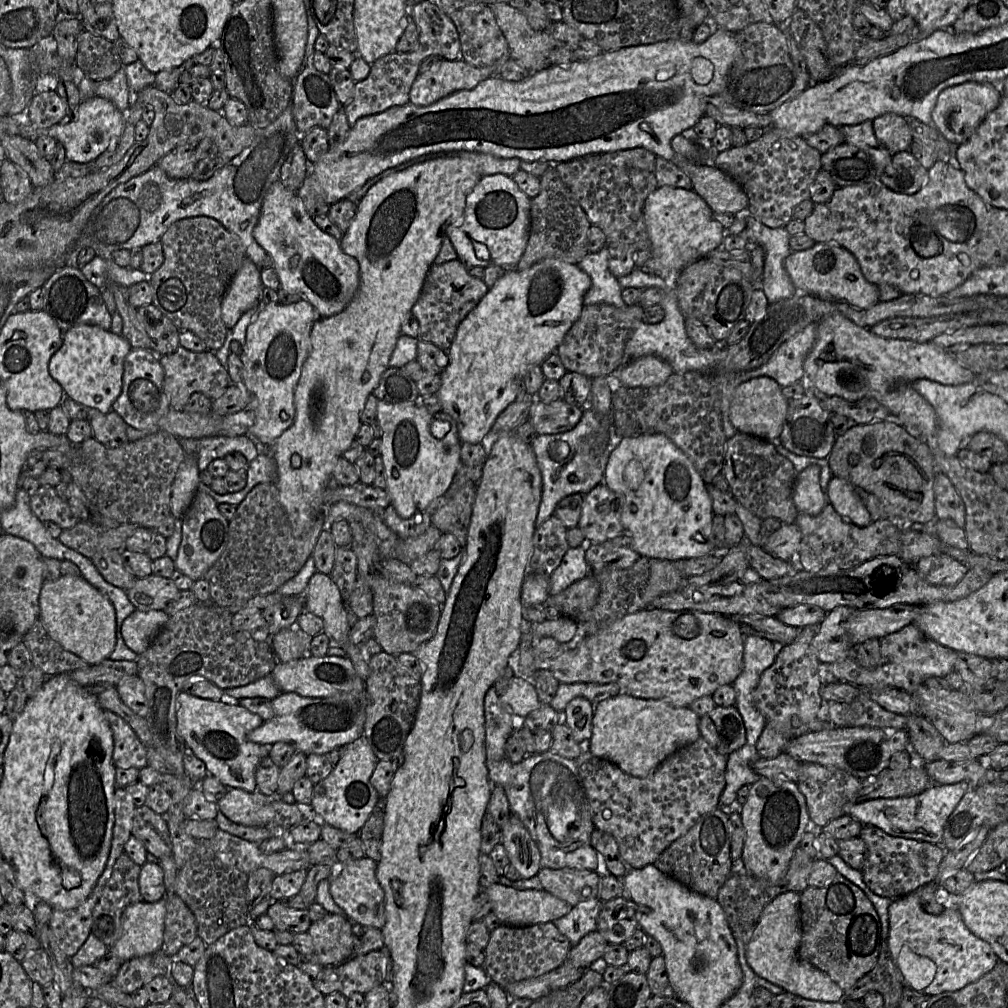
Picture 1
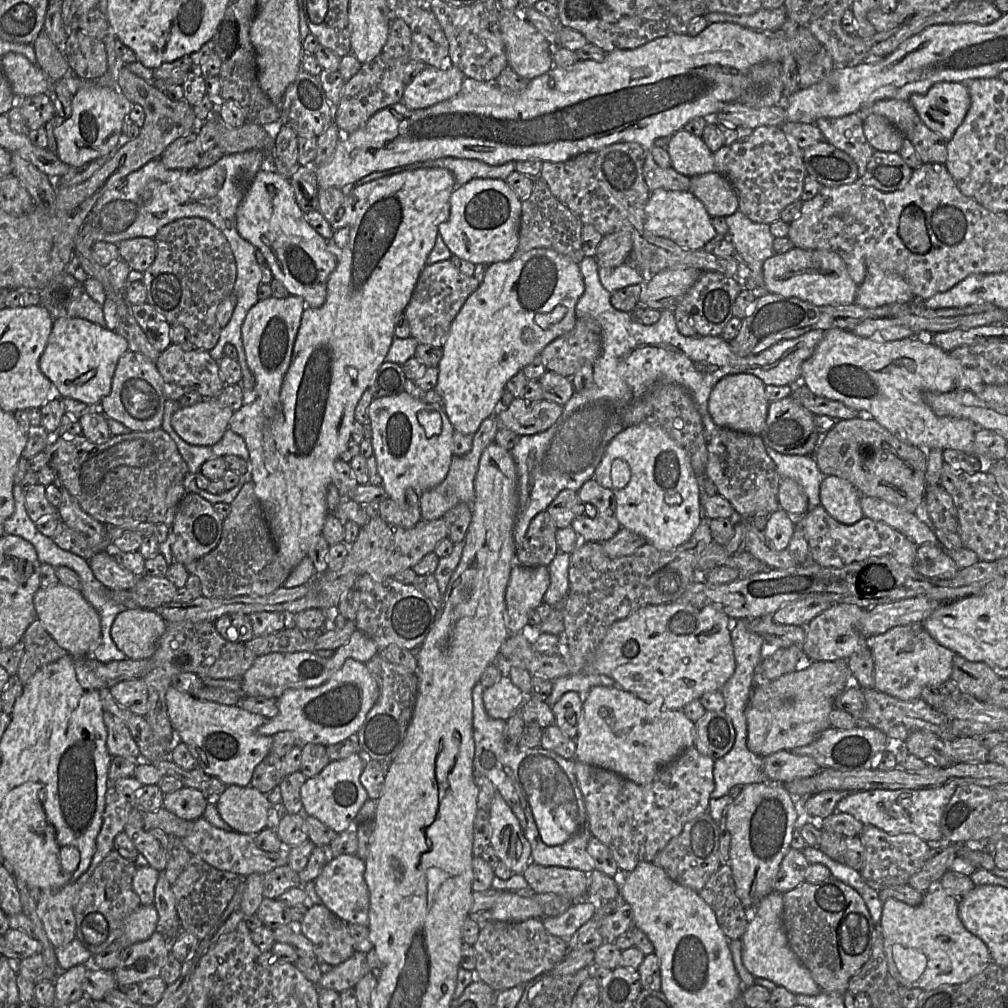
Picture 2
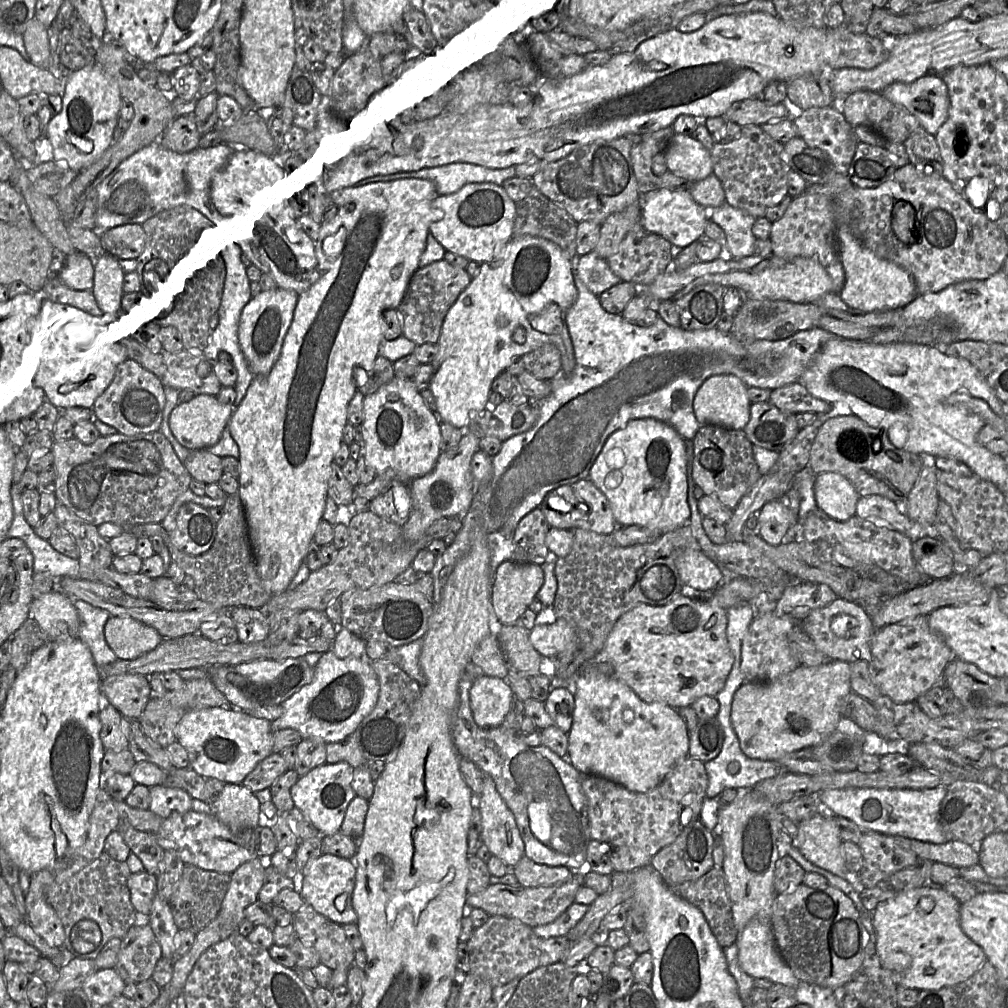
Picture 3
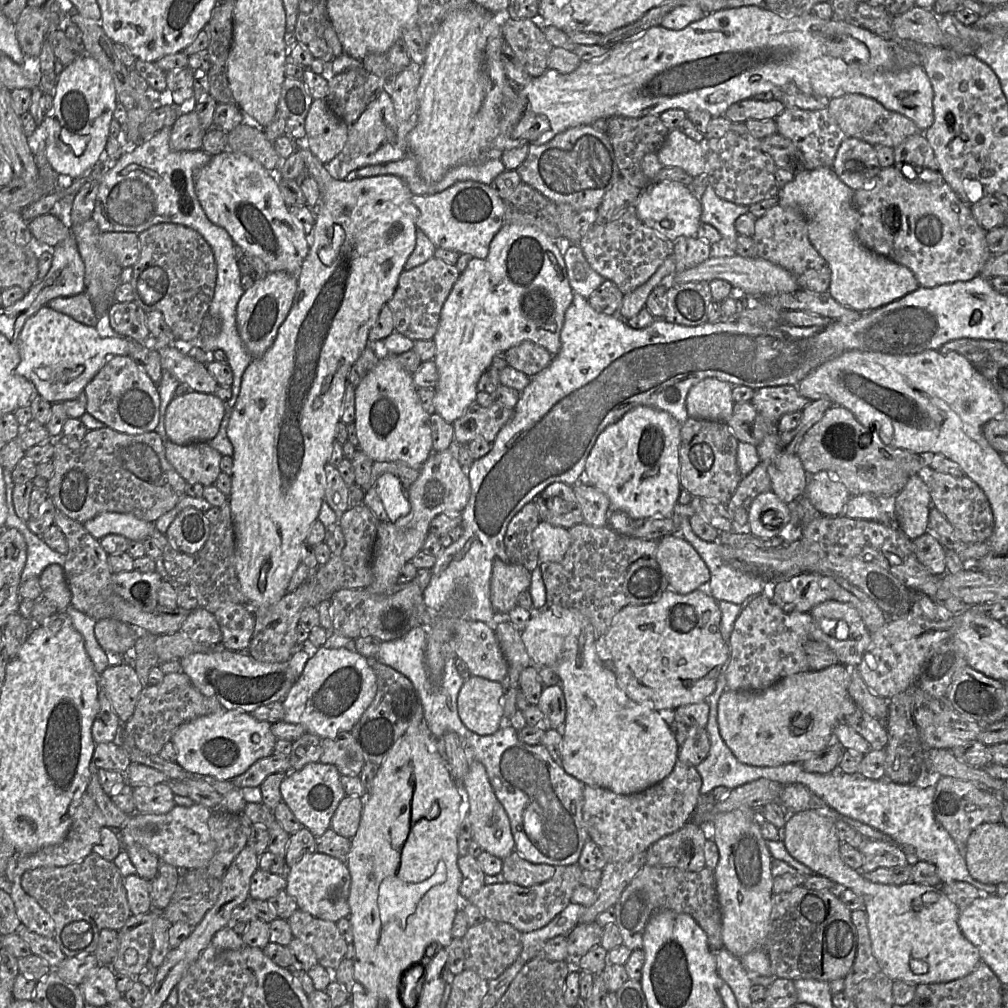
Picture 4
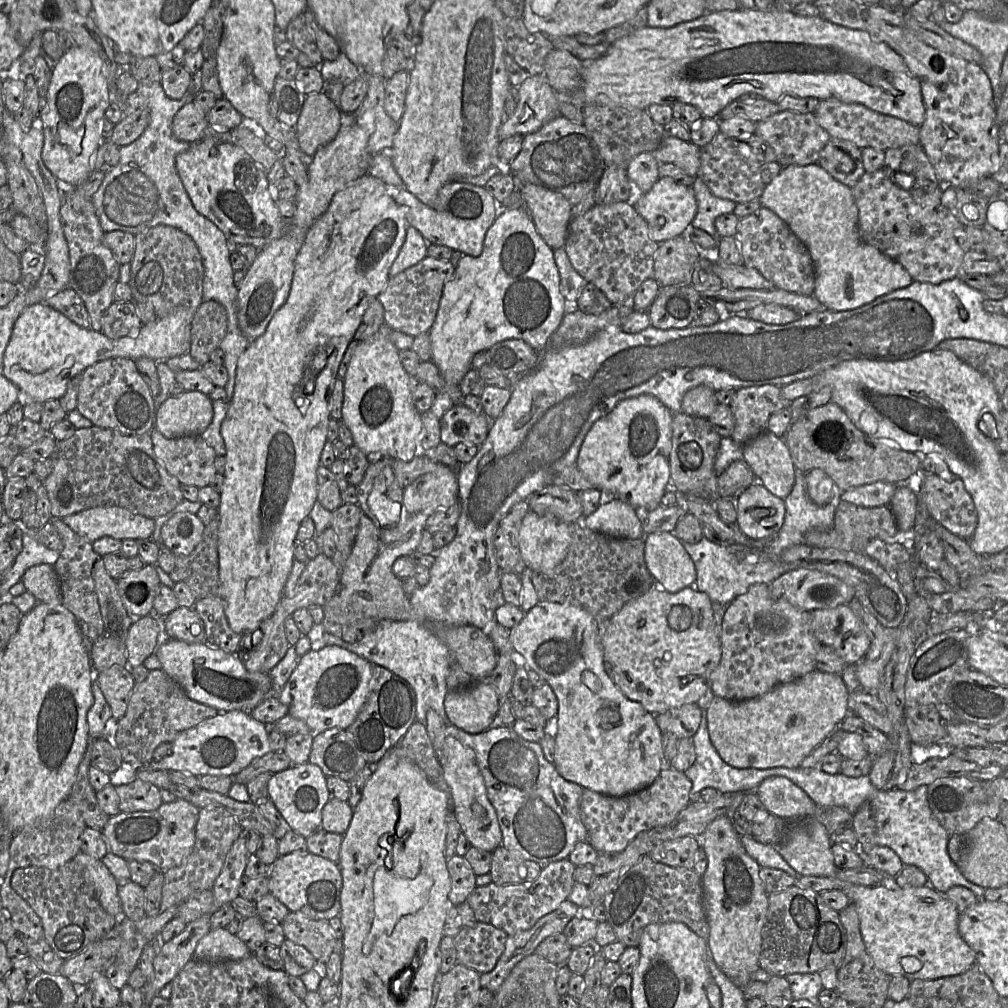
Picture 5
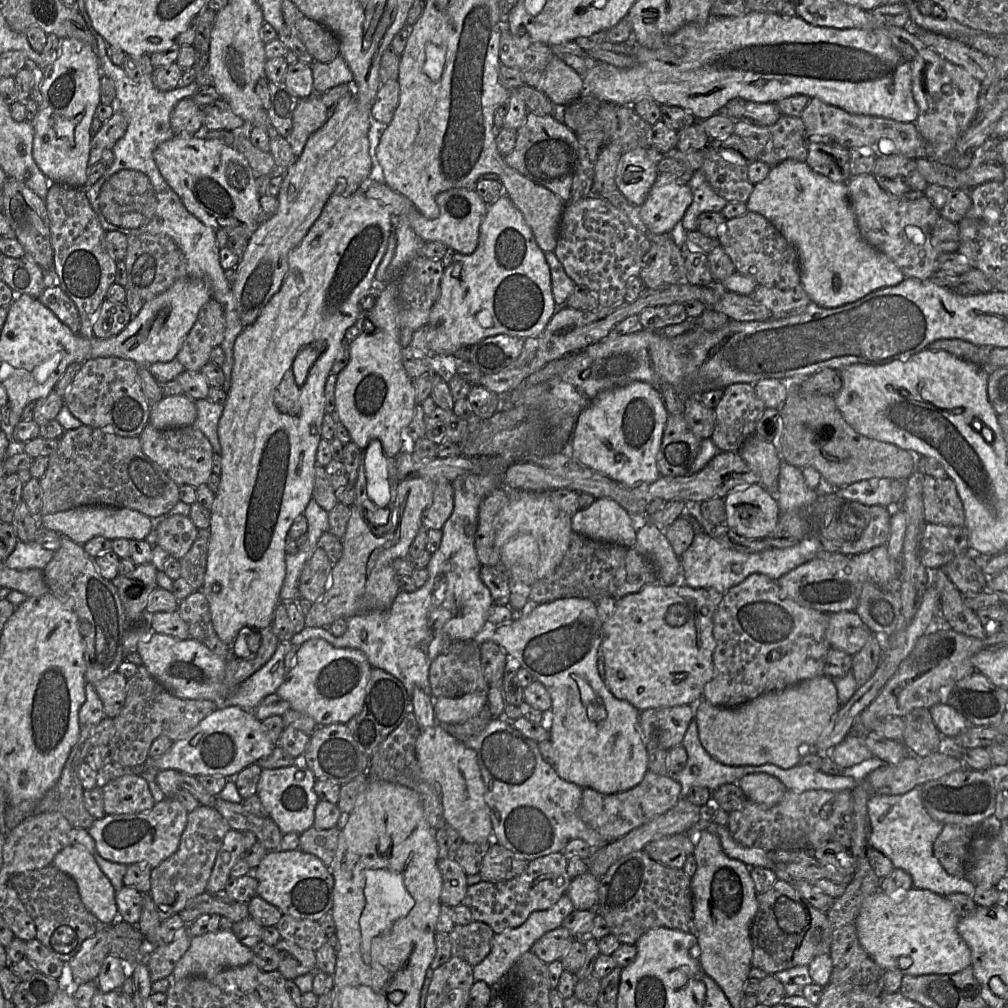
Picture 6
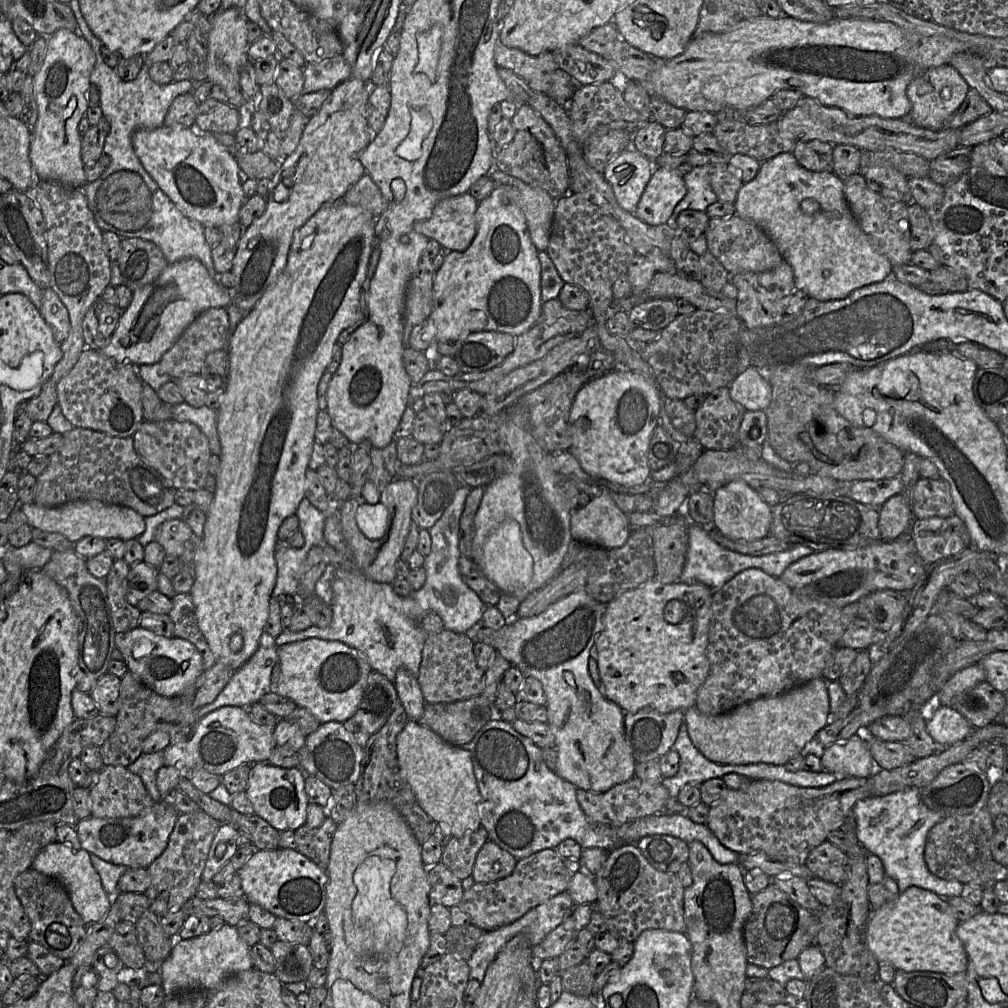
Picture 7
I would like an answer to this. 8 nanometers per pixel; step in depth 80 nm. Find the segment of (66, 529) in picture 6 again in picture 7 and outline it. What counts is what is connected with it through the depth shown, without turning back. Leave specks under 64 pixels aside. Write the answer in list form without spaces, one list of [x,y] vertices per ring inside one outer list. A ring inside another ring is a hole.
[[[76,500],[53,508],[41,507],[35,503],[20,503],[19,508],[32,528],[60,533],[72,543],[87,536],[103,539],[119,538],[124,541],[137,539],[146,528],[144,517],[133,509],[99,500]]]

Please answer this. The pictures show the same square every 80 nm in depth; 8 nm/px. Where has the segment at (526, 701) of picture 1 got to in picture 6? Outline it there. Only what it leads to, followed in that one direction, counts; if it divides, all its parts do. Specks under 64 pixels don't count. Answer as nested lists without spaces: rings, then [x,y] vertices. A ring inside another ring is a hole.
[[[487,691],[465,694],[457,698],[434,699],[438,724],[463,723],[475,716],[487,705]]]

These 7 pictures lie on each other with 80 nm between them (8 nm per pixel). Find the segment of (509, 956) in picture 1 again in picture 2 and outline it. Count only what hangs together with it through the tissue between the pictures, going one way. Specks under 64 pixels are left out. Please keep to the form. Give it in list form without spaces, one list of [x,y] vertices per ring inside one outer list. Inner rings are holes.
[[[531,918],[522,922],[493,921],[480,930],[473,948],[476,979],[499,992],[517,985],[524,986],[532,979],[549,973],[566,954],[568,942],[550,934],[541,919]]]

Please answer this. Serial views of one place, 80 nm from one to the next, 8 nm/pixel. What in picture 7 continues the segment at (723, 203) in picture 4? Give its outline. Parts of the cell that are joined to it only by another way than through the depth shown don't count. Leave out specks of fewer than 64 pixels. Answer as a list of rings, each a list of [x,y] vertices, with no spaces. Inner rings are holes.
[[[712,163],[695,166],[682,176],[687,193],[674,210],[672,220],[684,210],[706,211],[718,198],[710,185]]]

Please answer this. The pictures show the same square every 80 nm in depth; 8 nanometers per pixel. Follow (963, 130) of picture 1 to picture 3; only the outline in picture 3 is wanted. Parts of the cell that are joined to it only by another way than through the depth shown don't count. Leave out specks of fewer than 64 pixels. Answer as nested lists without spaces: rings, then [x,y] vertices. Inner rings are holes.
[[[928,74],[912,83],[896,82],[881,94],[907,109],[930,134],[935,135],[948,118],[948,89],[939,75]]]

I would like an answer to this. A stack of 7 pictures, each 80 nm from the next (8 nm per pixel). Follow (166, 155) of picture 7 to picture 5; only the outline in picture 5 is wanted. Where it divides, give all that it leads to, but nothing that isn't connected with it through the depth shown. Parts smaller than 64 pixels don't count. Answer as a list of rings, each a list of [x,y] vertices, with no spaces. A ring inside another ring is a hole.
[[[201,140],[191,144],[190,148],[177,155],[177,172],[195,209],[212,221],[226,236],[237,244],[249,244],[258,250],[284,233],[285,223],[275,203],[278,198],[263,170],[242,148],[228,143],[215,143]]]

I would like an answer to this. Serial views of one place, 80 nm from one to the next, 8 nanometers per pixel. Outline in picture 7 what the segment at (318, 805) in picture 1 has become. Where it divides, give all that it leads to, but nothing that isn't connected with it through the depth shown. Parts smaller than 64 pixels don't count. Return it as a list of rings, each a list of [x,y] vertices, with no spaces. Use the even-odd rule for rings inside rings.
[[[269,763],[251,765],[245,794],[251,802],[254,814],[263,818],[278,832],[297,830],[306,824],[308,797],[305,792],[307,774],[300,768],[281,768]]]

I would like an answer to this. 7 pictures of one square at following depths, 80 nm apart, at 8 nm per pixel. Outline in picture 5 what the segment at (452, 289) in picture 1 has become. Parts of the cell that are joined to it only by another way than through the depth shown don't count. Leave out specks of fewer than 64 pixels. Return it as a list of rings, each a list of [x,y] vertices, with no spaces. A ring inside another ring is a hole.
[[[427,256],[416,265],[390,278],[385,290],[377,297],[384,307],[385,323],[391,329],[413,337],[428,333],[435,321],[444,285],[454,271],[455,266],[449,260]]]

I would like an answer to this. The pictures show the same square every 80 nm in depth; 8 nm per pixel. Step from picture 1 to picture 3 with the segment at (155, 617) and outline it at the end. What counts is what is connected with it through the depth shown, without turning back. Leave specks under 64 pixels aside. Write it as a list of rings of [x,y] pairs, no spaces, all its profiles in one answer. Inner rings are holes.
[[[111,616],[104,626],[108,646],[119,659],[136,659],[163,640],[157,630],[131,617]]]

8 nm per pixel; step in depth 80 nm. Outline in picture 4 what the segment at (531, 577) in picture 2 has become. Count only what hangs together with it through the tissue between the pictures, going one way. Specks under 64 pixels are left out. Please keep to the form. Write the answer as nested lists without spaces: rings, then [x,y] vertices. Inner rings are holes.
[[[495,558],[490,581],[491,606],[499,618],[518,606],[518,596],[528,591],[531,572],[522,565]]]

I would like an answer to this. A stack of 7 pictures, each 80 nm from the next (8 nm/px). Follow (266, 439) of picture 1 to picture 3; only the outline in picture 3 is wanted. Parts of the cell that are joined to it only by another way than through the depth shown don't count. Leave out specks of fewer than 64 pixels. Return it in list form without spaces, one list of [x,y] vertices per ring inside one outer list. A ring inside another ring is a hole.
[[[262,290],[244,306],[240,315],[238,339],[254,377],[267,375],[278,360],[298,297],[299,294],[293,290]]]

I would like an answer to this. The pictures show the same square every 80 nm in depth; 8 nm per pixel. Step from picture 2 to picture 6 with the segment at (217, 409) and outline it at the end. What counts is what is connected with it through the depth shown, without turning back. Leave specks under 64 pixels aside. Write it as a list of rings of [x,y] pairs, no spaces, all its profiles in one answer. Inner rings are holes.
[[[187,394],[164,396],[151,408],[149,423],[158,429],[192,426],[196,417],[195,400]]]

